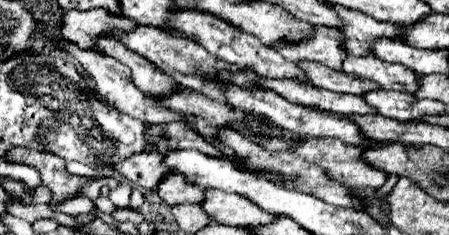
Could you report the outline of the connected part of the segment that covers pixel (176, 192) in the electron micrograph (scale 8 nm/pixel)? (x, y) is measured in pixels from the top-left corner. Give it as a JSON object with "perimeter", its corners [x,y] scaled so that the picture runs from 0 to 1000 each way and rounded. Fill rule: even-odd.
{"perimeter":[[[376,736],[350,796],[354,838],[376,864],[376,872],[399,872],[399,864],[448,864],[457,855],[461,796],[439,787],[416,770],[399,736]]]}

